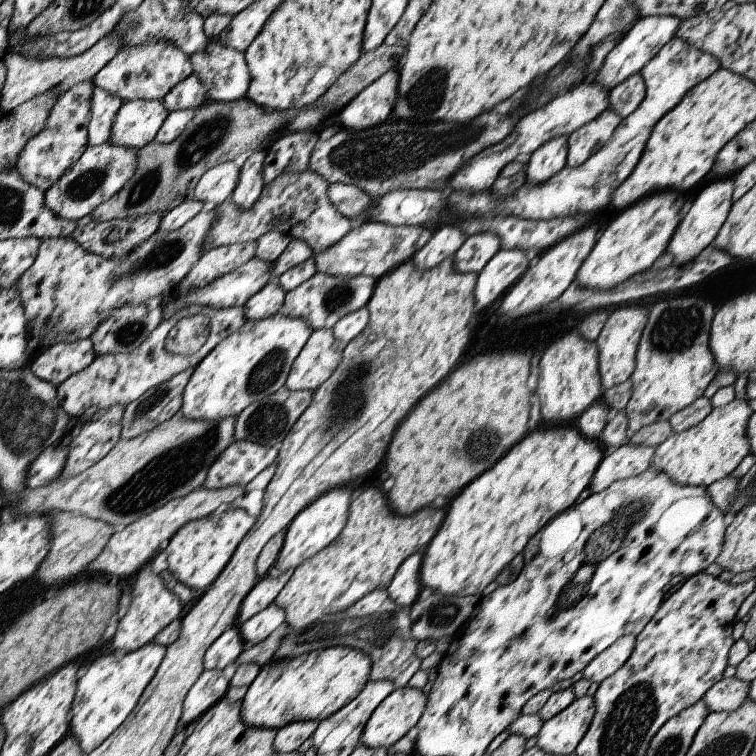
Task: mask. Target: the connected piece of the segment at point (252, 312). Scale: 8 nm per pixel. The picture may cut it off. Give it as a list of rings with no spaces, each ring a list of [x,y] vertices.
[[[270,280],[242,307],[248,321],[259,321],[279,312],[286,293],[278,282]]]

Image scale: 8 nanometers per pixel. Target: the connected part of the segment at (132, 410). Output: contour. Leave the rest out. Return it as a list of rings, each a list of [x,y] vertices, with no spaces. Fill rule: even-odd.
[[[188,367],[125,405],[119,438],[128,440],[148,432],[180,411],[183,392],[194,369]]]

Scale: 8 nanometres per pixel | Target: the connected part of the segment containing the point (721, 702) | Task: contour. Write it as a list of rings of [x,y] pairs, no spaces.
[[[721,678],[710,690],[706,691],[703,699],[709,712],[726,711],[732,712],[748,700],[751,683],[744,682],[739,678]]]

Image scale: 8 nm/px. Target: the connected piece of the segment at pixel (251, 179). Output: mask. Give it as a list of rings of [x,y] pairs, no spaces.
[[[262,148],[249,153],[239,161],[239,181],[232,191],[230,200],[243,209],[251,209],[264,188],[263,166],[266,155],[266,148]]]

